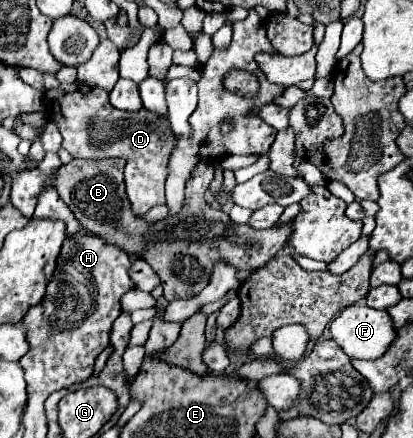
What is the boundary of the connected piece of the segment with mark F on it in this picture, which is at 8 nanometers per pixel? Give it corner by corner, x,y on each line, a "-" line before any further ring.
356,303
356,305
346,307
332,321
330,333
332,333
332,339
342,347
342,351
348,357
354,357
354,359
378,359
378,357
382,357
386,353
386,349
390,347
390,343
394,341
394,337
396,337
390,315
382,309
376,311
376,309
372,309
364,303

